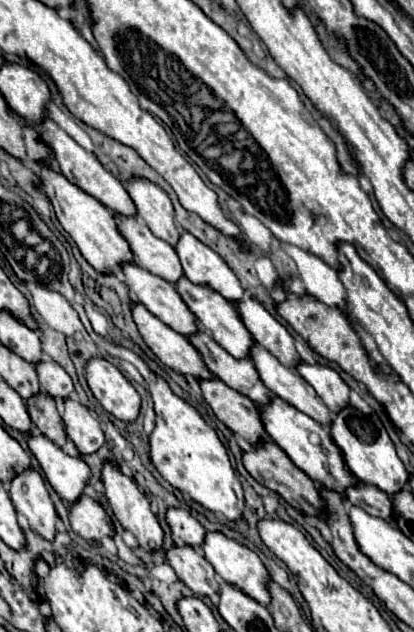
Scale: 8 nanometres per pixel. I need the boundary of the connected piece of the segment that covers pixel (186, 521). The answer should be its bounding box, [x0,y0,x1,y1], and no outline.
[166,508,204,546]

